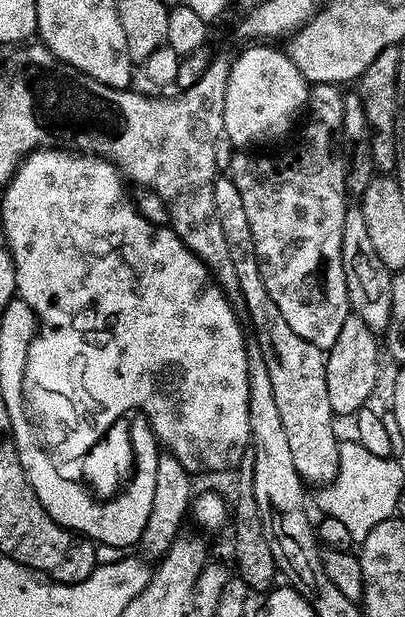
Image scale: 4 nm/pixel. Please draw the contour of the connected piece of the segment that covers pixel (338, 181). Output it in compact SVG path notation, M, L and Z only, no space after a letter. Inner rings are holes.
M337 84L314 85L310 89L306 111L311 112L311 121L303 128L303 141L299 144L296 160L287 156L246 156L246 151L239 150L231 160L229 178L233 186L237 186L241 202L245 205L269 298L277 302L277 310L281 310L281 318L289 322L293 334L301 334L305 342L313 342L313 346L328 350L352 311L346 290L345 266L342 264L342 231L349 205L347 162L337 151L345 122L344 89Z

